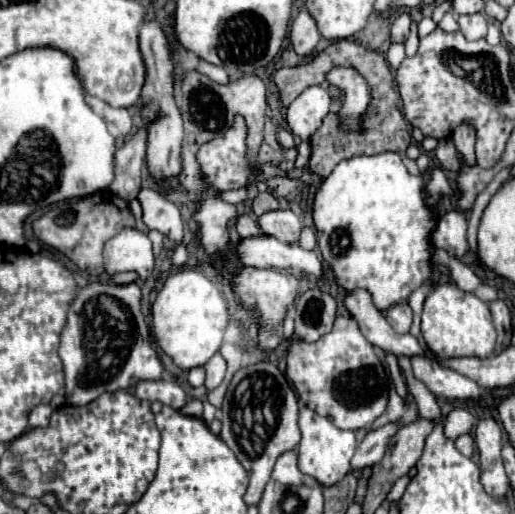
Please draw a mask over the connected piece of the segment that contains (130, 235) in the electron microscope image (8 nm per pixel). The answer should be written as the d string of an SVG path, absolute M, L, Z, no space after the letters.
M125 227L119 235L109 239L103 257L109 275L121 271L137 271L139 277L145 279L155 269L153 243L147 233L139 231L137 227Z

